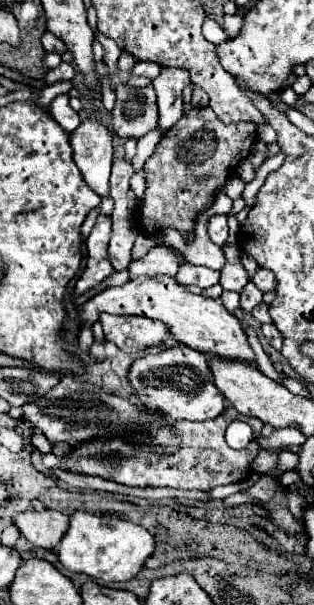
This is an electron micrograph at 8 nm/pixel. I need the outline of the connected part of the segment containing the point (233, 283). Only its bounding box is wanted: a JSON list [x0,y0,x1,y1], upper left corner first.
[220,243,248,293]

